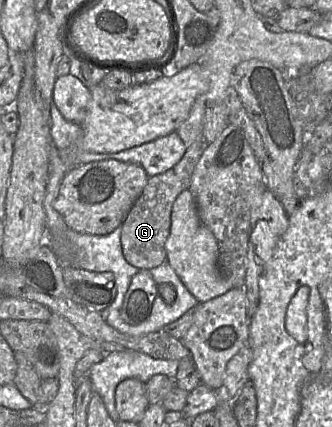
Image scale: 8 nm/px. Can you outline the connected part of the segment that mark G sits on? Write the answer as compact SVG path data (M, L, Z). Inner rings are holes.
M205 141L191 144L175 167L165 173L149 177L141 195L119 227L124 257L139 270L151 270L167 260L165 243L170 234L173 204L181 192L189 189L192 174L206 145Z

